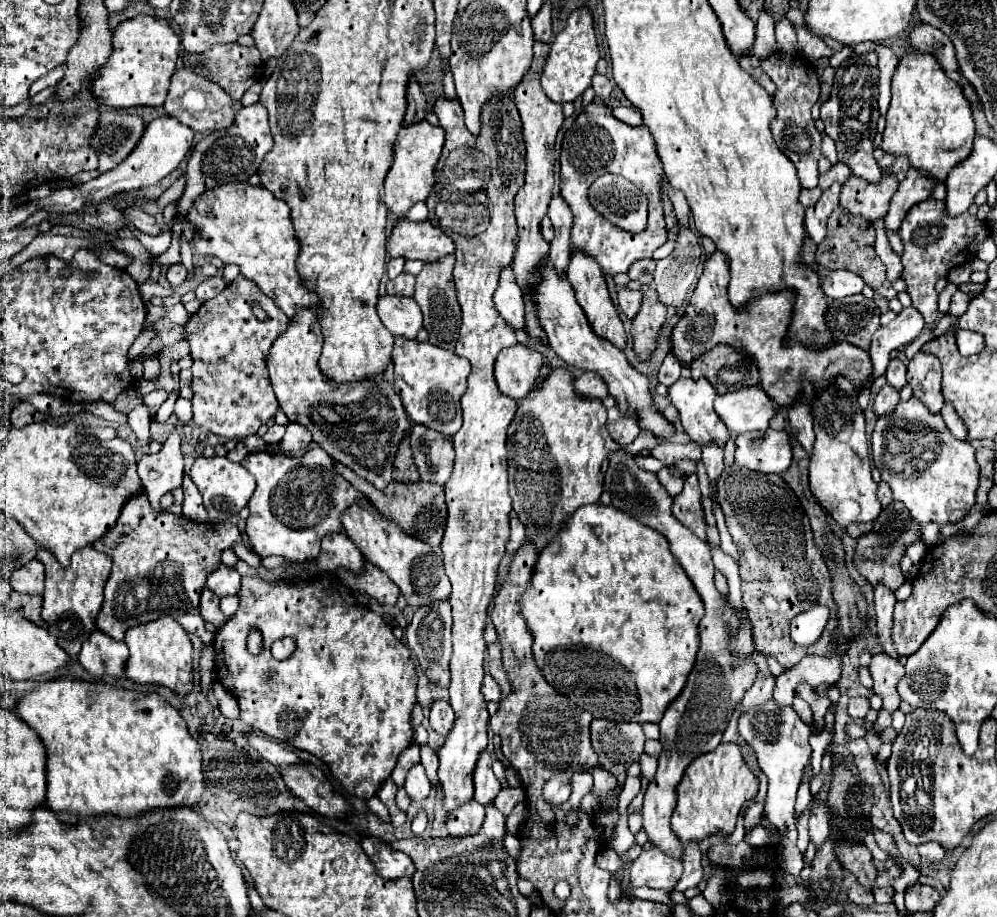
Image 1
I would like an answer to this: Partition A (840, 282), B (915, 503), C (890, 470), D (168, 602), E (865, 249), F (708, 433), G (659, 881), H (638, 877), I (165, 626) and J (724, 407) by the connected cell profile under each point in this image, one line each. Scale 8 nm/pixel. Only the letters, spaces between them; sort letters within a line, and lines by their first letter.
A
B C
D
E
F
G H
I
J

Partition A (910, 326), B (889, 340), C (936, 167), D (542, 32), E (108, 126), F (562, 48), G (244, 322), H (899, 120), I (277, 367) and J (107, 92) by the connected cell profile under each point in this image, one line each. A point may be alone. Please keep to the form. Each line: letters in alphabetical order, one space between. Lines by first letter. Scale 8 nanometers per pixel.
A B
C H
D
E
F
G
I
J

